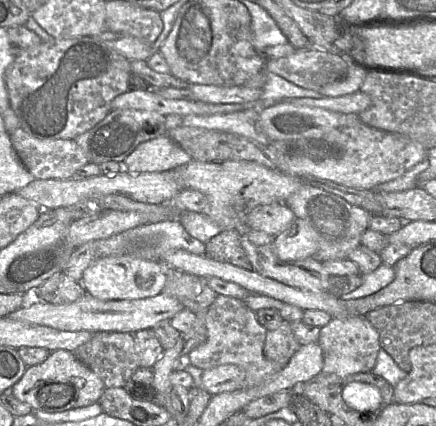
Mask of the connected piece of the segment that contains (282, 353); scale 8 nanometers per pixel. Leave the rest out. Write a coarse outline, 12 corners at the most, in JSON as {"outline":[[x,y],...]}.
{"outline":[[283,320],[267,331],[264,355],[287,365],[300,347]]}

